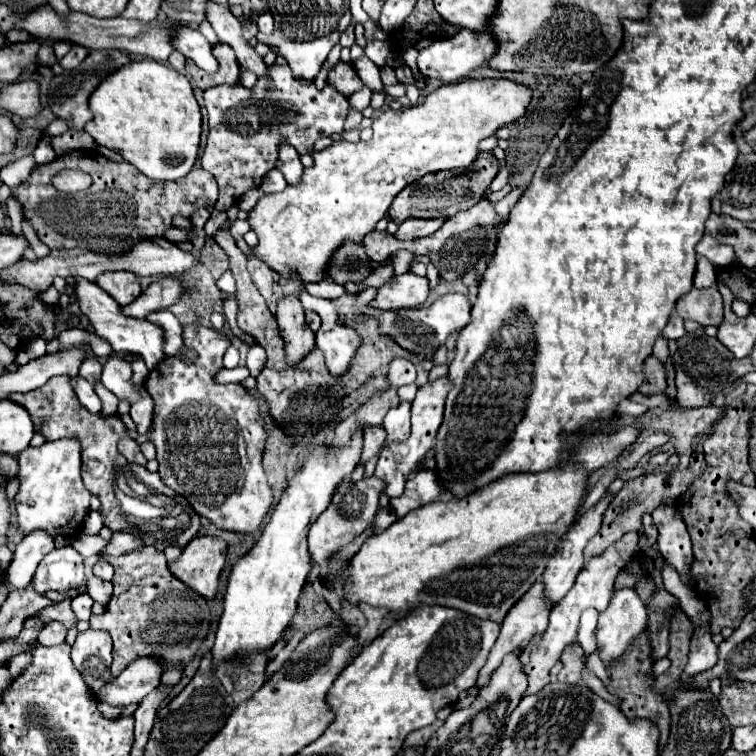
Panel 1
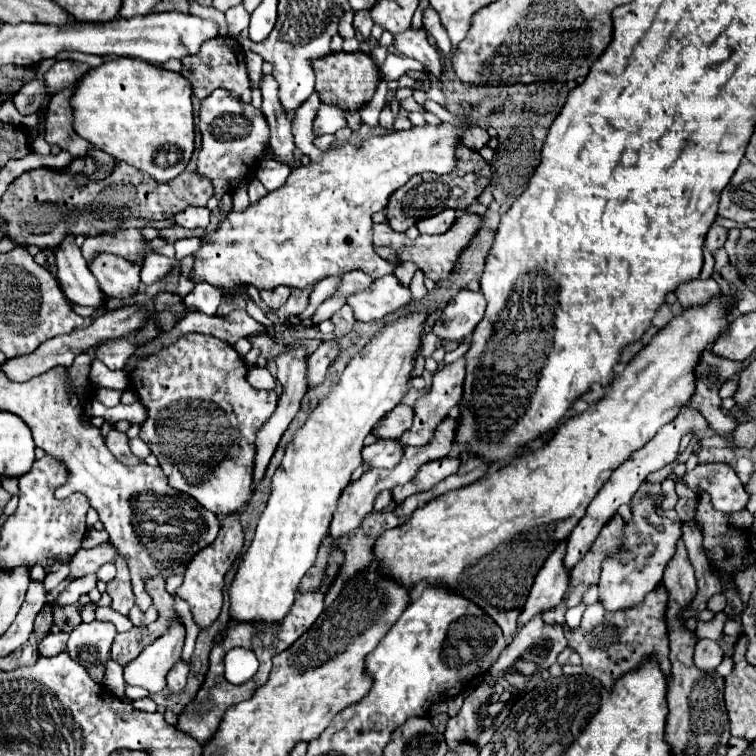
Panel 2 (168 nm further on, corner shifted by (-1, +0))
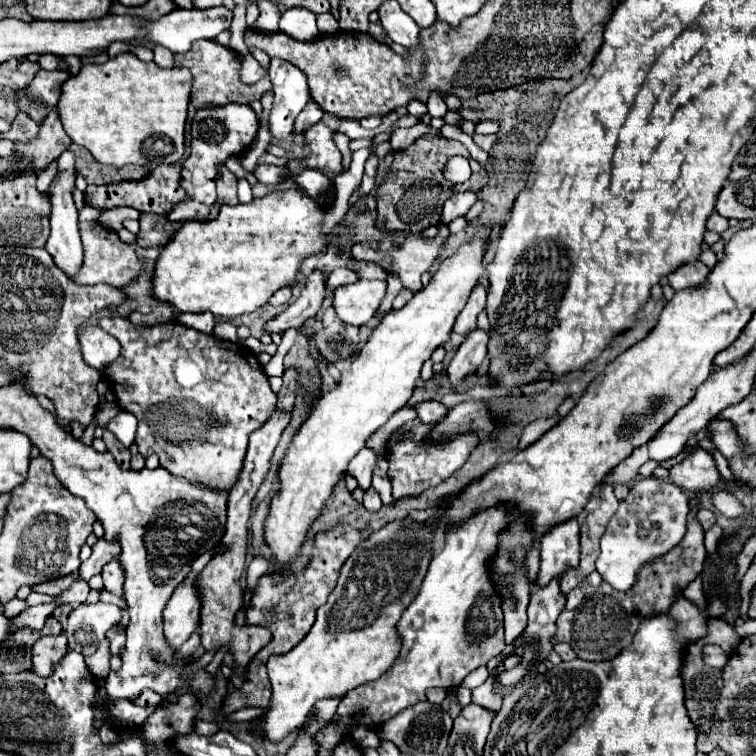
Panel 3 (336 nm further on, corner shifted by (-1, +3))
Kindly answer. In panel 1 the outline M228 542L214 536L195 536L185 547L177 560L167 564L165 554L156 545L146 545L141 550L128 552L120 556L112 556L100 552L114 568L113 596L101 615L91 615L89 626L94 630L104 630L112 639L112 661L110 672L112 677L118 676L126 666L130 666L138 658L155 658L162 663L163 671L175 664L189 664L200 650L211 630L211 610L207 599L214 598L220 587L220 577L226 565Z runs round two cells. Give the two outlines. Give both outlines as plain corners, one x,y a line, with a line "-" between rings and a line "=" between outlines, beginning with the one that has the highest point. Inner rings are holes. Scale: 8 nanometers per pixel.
195,536
177,560
168,563
169,571
184,585
204,598
214,598
226,565
228,542
214,536
=
156,545
120,556
102,551
99,556
114,568
113,596
103,614
91,615
88,621
92,629
104,630
113,638
112,677
138,658
155,658
162,663
163,671
175,664
189,664
211,630
213,616
208,598
196,594
171,574
163,550

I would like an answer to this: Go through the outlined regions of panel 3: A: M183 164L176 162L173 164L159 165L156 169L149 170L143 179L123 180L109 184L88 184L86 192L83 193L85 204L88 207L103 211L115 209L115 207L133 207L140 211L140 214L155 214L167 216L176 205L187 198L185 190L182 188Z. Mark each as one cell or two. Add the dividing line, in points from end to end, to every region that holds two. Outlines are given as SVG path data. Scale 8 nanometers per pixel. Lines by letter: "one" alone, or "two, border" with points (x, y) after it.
A: one

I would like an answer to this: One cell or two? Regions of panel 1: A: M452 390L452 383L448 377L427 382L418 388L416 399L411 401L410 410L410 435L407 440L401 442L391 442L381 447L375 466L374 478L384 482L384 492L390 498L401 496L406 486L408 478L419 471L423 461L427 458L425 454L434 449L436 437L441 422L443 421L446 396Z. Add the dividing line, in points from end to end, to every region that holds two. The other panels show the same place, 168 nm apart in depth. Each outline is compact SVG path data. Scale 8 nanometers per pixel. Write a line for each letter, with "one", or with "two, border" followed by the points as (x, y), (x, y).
A: one

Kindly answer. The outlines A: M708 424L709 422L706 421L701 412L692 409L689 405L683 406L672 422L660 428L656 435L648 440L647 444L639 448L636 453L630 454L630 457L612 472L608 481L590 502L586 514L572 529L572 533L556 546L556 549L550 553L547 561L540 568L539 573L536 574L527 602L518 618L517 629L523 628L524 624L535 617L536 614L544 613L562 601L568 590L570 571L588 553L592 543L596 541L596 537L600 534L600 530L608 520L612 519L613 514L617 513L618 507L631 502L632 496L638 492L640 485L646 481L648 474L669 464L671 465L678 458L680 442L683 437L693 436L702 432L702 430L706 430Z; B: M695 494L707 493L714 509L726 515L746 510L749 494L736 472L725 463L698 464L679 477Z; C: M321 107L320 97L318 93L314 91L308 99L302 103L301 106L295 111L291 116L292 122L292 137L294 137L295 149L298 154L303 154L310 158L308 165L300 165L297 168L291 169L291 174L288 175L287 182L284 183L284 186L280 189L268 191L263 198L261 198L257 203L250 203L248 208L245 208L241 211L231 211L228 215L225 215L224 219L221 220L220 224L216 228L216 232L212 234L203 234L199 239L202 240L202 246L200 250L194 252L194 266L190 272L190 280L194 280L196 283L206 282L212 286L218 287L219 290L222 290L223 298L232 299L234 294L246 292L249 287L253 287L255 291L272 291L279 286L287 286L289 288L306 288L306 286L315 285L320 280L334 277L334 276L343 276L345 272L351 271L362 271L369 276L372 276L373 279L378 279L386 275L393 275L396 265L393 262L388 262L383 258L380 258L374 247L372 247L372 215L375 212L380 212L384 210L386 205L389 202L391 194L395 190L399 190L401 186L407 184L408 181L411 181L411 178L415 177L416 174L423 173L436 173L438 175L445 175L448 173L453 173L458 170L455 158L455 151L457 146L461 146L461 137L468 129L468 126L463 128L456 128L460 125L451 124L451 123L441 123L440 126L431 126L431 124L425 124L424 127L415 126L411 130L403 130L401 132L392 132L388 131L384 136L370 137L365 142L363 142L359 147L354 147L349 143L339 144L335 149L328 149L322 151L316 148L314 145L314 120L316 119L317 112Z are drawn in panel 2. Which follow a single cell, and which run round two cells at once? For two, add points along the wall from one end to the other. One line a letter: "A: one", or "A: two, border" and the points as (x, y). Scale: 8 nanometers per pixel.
A: two, border (567, 539), (564, 547), (563, 564), (569, 571)
B: one
C: one

